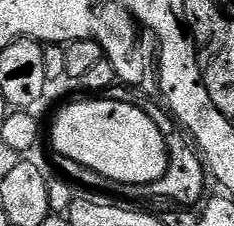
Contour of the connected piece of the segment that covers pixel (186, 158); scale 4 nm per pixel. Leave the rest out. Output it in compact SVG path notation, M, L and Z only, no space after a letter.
M185 133L180 134L175 136L174 139L172 136L168 140L169 168L165 176L154 183L144 183L143 185L111 183L107 177L103 177L62 155L57 155L54 158L53 167L58 171L56 174L74 188L80 189L82 187L80 189L82 192L94 197L107 197L111 203L137 205L142 202L140 199L170 199L173 203L182 203L183 206L189 207L192 203L199 202L198 204L200 204L206 198L205 175L207 179L207 167L199 154L198 148L191 142L190 136Z

